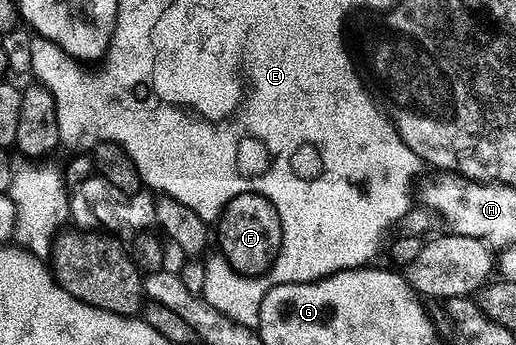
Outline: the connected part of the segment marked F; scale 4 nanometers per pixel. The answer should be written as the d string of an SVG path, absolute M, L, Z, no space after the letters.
M240 193L221 211L218 218L220 225L219 252L237 269L241 275L255 276L267 273L268 268L280 250L282 227L280 216L272 201L260 193Z

